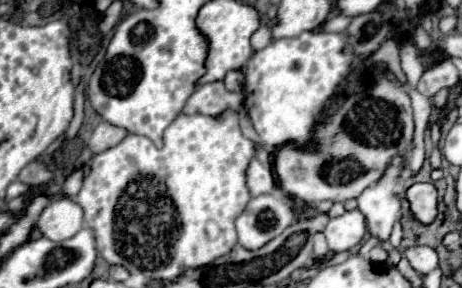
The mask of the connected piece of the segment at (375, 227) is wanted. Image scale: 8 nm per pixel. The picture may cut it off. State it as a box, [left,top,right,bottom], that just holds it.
[359,158,405,242]

